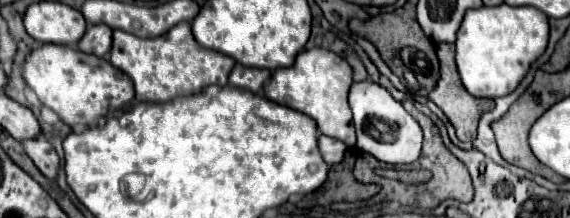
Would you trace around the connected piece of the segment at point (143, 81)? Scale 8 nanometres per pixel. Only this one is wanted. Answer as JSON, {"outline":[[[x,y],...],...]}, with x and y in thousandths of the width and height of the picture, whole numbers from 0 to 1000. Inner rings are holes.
{"outline":[[[319,101],[277,174],[242,174],[200,138],[193,284],[232,358],[242,468],[295,468],[316,440],[337,440],[372,385],[396,394],[400,339],[414,294],[404,257],[351,211],[337,165],[333,101]]]}

